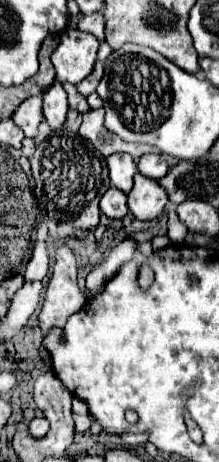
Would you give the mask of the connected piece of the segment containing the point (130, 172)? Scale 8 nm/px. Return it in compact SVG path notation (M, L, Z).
M112 154L110 158L106 158L106 164L110 170L112 186L116 186L124 194L128 194L132 190L132 178L136 174L136 164L134 164L132 156L130 154Z

